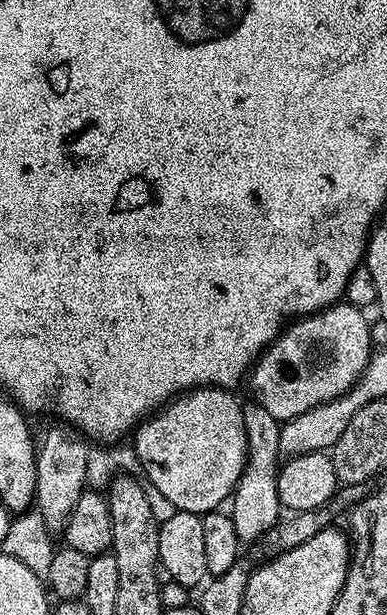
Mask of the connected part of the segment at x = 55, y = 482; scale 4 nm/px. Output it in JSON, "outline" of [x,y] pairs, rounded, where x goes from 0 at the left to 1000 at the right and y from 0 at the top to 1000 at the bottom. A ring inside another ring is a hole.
{"outline":[[[137,691],[116,709],[103,709],[96,727],[96,761],[90,763],[90,828],[103,833],[121,860],[140,867],[165,865],[173,847],[183,841],[183,828],[194,828],[194,815],[225,797],[220,777],[225,776],[225,737],[233,722],[207,701],[176,691]]]}

